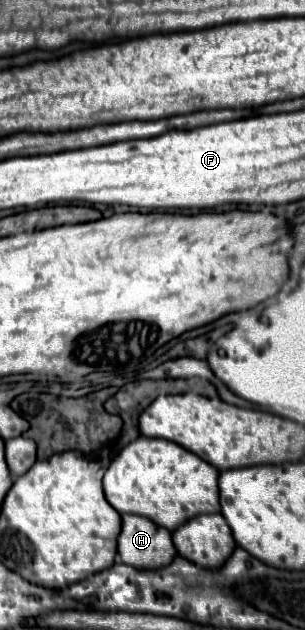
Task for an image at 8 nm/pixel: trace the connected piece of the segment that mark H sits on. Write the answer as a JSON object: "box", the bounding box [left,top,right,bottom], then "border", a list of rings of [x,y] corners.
{"box":[117,514,177,566],"border":[[[121,514],[117,554],[129,566],[165,566],[177,554],[171,532],[153,520],[137,514]]]}

